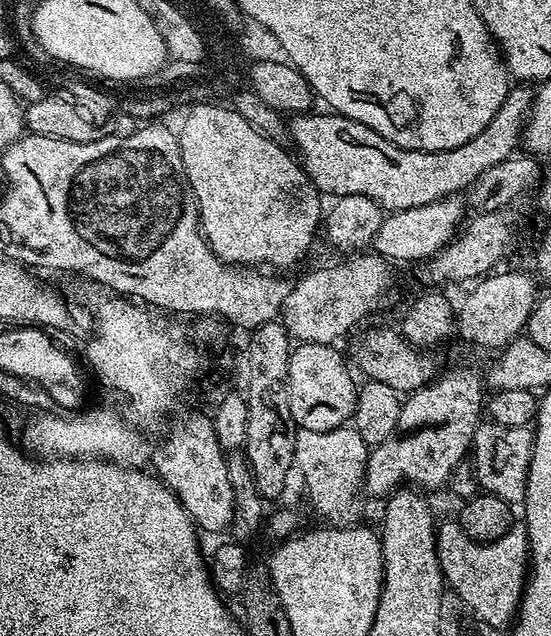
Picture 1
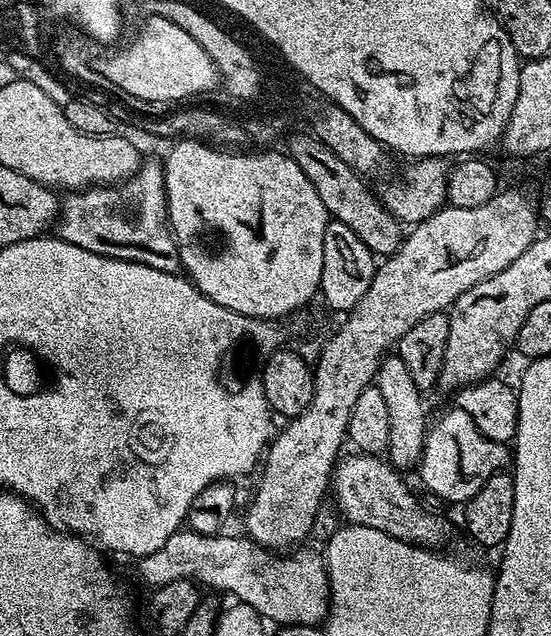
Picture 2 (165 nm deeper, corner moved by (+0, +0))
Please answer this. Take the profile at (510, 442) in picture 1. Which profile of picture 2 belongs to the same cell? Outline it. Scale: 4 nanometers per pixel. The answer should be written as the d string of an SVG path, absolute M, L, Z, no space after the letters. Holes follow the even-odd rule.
M459 406L453 412L444 412L427 425L418 471L420 480L440 500L463 506L468 503L494 474L505 471L510 464L509 445L486 438L474 426L474 418Z

